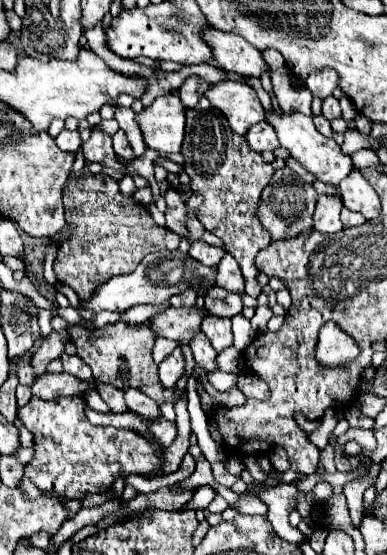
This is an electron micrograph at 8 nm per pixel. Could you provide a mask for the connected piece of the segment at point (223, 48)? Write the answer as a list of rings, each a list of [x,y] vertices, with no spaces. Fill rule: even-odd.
[[[218,29],[204,31],[204,37],[212,47],[216,61],[226,71],[234,71],[234,73],[240,73],[246,77],[258,77],[258,79],[264,73],[272,73],[262,53],[258,49],[252,49],[252,45],[242,37],[234,33],[224,33]]]

